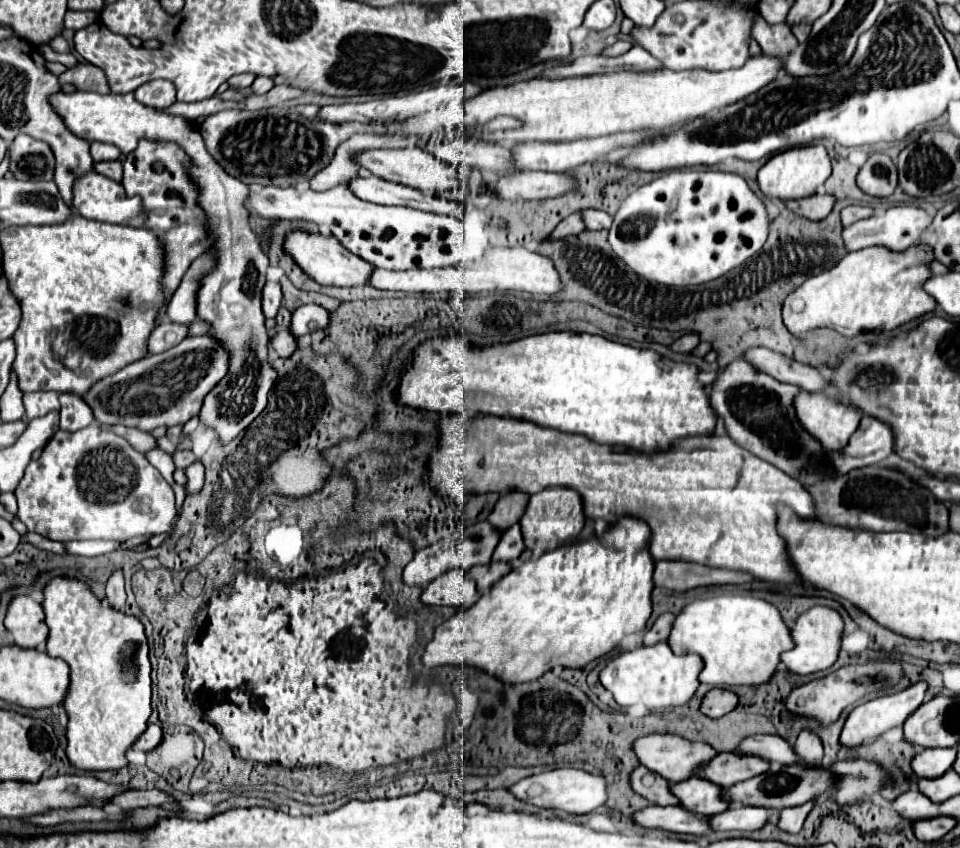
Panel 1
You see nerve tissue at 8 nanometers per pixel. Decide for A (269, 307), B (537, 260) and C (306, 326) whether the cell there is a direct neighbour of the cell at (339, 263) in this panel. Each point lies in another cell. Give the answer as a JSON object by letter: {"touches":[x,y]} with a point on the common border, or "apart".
{"A":"apart","B":{"touches":[369,274]},"C":"apart"}

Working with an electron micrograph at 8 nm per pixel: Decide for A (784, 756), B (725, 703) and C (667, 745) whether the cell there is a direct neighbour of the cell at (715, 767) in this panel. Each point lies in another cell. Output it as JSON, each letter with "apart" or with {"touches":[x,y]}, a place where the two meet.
{"A":{"touches":[752,755]},"B":"apart","C":{"touches":[703,763]}}

